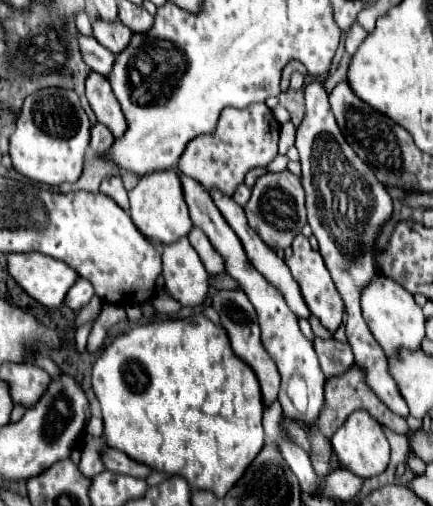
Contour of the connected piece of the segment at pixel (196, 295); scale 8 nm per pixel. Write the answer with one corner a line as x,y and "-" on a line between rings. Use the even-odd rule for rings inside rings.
187,237
173,245
163,245
165,291
185,307
197,307
209,291
209,273
199,261

